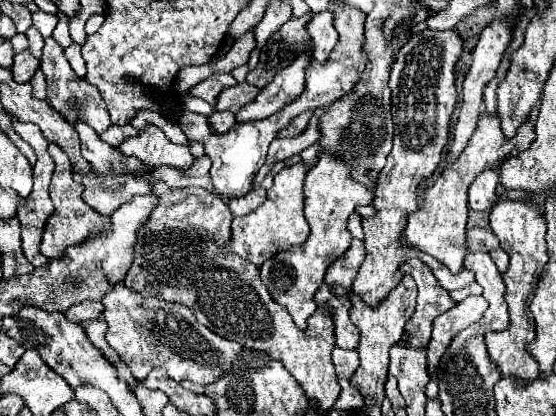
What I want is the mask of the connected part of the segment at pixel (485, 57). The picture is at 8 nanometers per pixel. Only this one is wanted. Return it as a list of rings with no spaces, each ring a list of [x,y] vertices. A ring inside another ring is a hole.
[[[499,20],[495,24],[489,24],[483,28],[481,36],[479,36],[479,42],[473,50],[473,62],[471,62],[471,68],[463,80],[463,100],[461,100],[461,110],[459,110],[459,118],[455,122],[455,128],[453,128],[453,142],[451,142],[451,148],[447,152],[447,158],[455,160],[457,154],[465,148],[465,144],[469,142],[469,138],[473,136],[473,130],[477,128],[477,120],[479,120],[479,114],[481,114],[481,102],[483,102],[483,88],[485,84],[495,76],[495,70],[501,62],[501,56],[505,52],[505,46],[509,44],[511,40],[511,26],[507,20]]]

